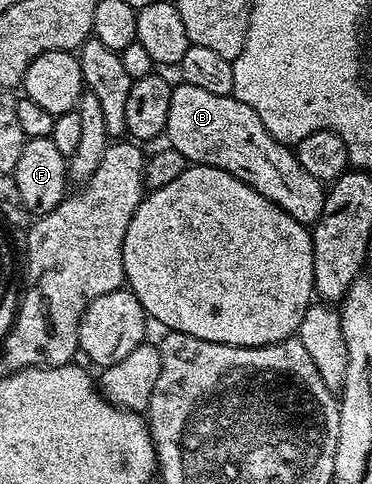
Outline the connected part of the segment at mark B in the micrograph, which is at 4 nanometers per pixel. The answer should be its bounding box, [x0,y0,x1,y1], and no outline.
[164,82,326,227]

